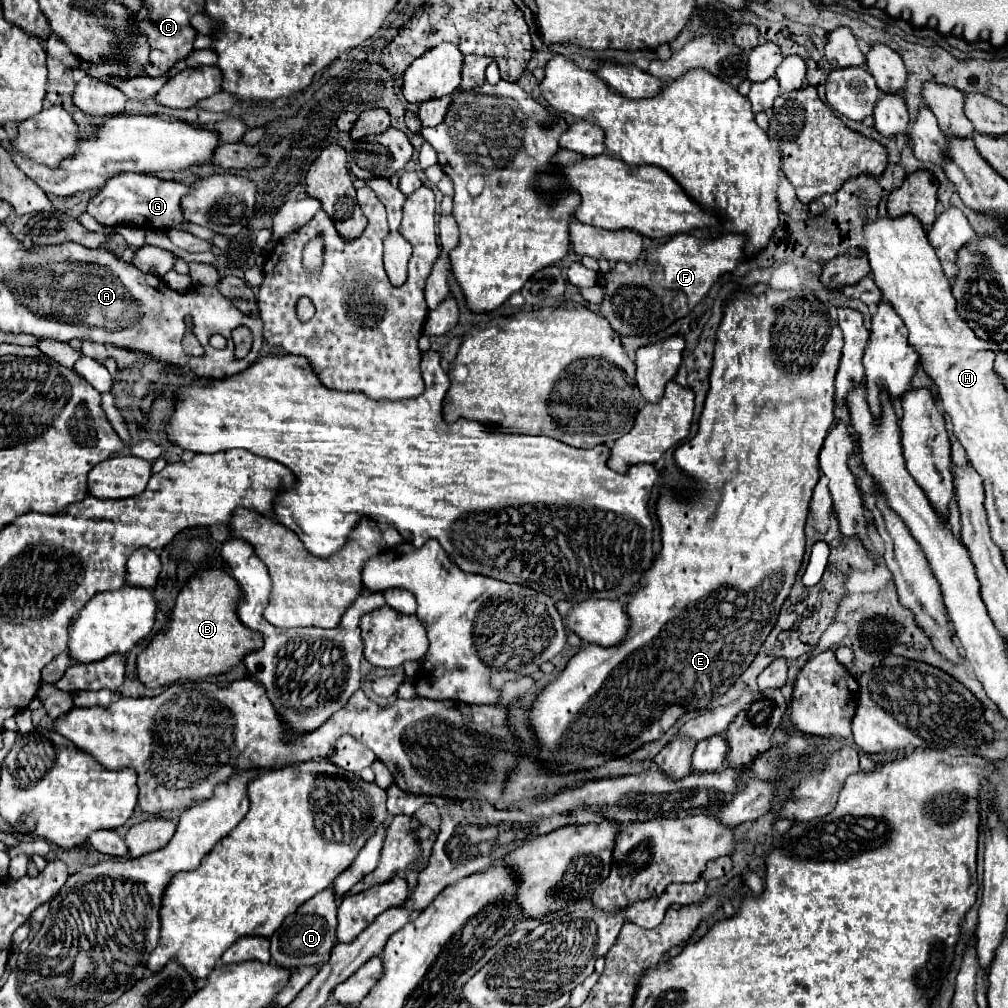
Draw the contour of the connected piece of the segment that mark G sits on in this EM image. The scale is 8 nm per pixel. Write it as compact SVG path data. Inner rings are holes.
M122 173L114 179L108 179L106 185L88 201L88 213L106 227L116 227L122 223L160 229L166 231L170 227L182 229L182 209L180 197L188 193L188 187L176 181L162 181L154 175L140 175L140 173Z

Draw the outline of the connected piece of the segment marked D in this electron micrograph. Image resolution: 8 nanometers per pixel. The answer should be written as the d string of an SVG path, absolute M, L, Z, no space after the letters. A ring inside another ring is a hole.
M326 887L326 891L320 891L312 899L308 899L294 915L290 915L282 927L270 937L272 943L272 959L280 967L290 967L296 969L300 965L322 965L330 957L332 947L338 943L336 939L336 897L334 897L334 887Z

